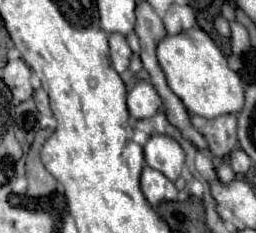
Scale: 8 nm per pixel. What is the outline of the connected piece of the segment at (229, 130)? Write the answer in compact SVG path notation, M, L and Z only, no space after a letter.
M227 114L213 120L193 116L193 126L205 136L209 152L215 158L225 158L237 148L237 118Z

